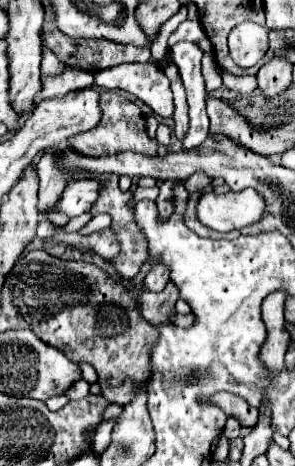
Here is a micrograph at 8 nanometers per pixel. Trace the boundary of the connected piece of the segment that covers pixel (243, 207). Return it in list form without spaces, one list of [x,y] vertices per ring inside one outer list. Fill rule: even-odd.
[[[253,189],[225,195],[207,191],[197,203],[197,219],[219,233],[227,233],[257,223],[263,217],[263,209],[265,201]]]

